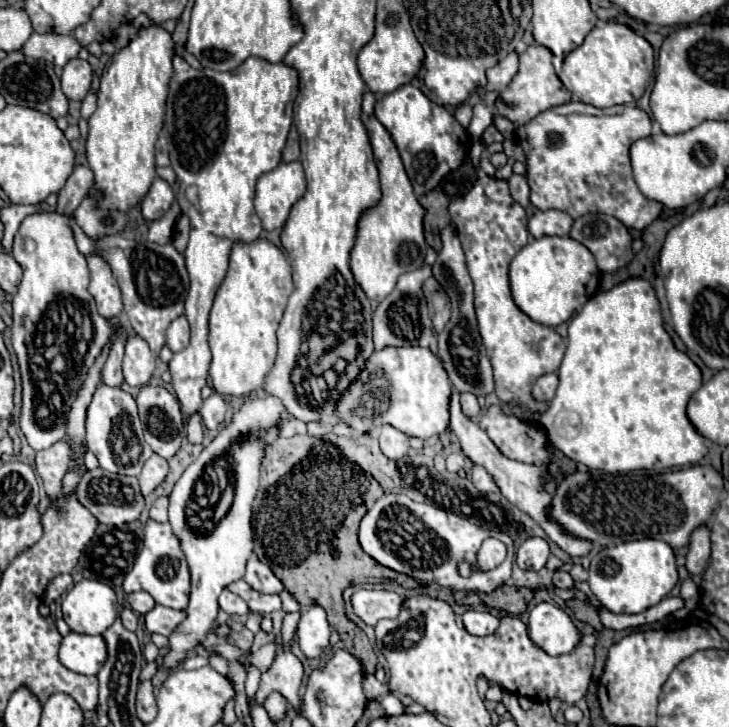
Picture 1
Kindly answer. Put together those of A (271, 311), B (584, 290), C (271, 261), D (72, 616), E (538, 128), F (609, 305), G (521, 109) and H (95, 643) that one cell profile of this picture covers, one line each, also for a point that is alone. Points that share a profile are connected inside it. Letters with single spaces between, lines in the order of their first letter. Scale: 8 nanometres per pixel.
A C
B
D
E
F
G
H

